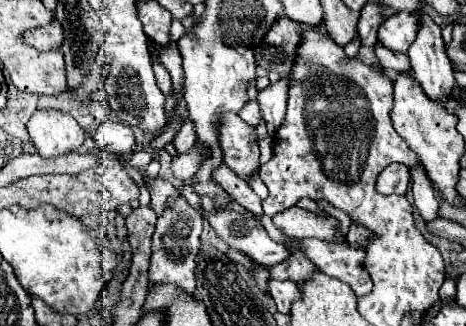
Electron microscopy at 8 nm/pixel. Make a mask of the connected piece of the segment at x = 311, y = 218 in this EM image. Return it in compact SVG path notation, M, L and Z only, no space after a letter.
M292 206L290 210L282 210L282 214L272 216L276 228L280 228L286 236L296 238L320 238L326 242L344 242L336 234L334 218L320 218L314 212L308 212L300 206Z

